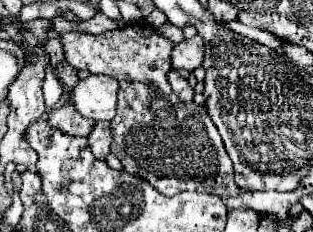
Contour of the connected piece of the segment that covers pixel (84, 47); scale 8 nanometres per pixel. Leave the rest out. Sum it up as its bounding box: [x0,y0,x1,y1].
[60,23,240,199]

